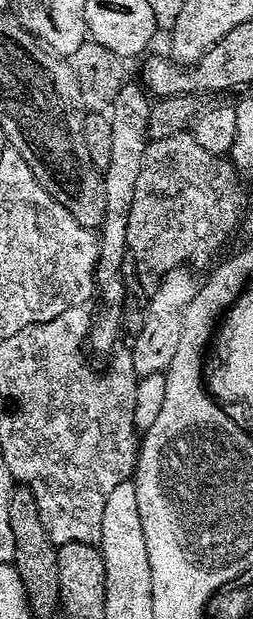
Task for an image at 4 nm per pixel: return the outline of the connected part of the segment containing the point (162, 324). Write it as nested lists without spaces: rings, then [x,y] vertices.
[[[187,266],[169,270],[150,293],[145,304],[141,332],[136,334],[129,345],[136,377],[147,376],[151,372],[166,373],[168,366],[173,362],[173,354],[177,354],[177,342],[181,338],[183,312],[189,306],[189,302],[193,302],[197,291],[197,279],[195,280],[194,274],[196,275]]]

